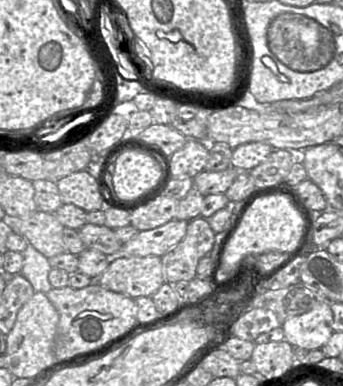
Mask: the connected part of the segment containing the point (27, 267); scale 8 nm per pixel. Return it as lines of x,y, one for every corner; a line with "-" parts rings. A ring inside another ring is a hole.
28,242
23,254
21,274
31,283
35,292
47,293
52,289
48,275
52,269
49,260

